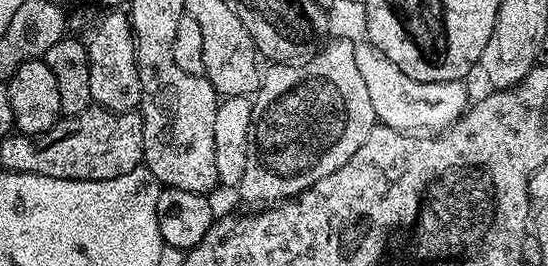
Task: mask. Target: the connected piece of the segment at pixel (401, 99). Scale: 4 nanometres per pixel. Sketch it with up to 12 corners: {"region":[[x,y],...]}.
{"region":[[355,43],[376,120],[441,135],[469,110],[467,83],[413,81]]}

